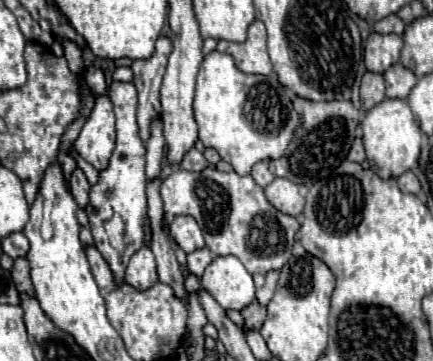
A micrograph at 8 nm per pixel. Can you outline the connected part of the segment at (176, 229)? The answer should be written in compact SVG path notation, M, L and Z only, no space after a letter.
M176 216L174 222L170 224L170 234L184 252L194 252L198 248L204 248L202 230L190 216Z

